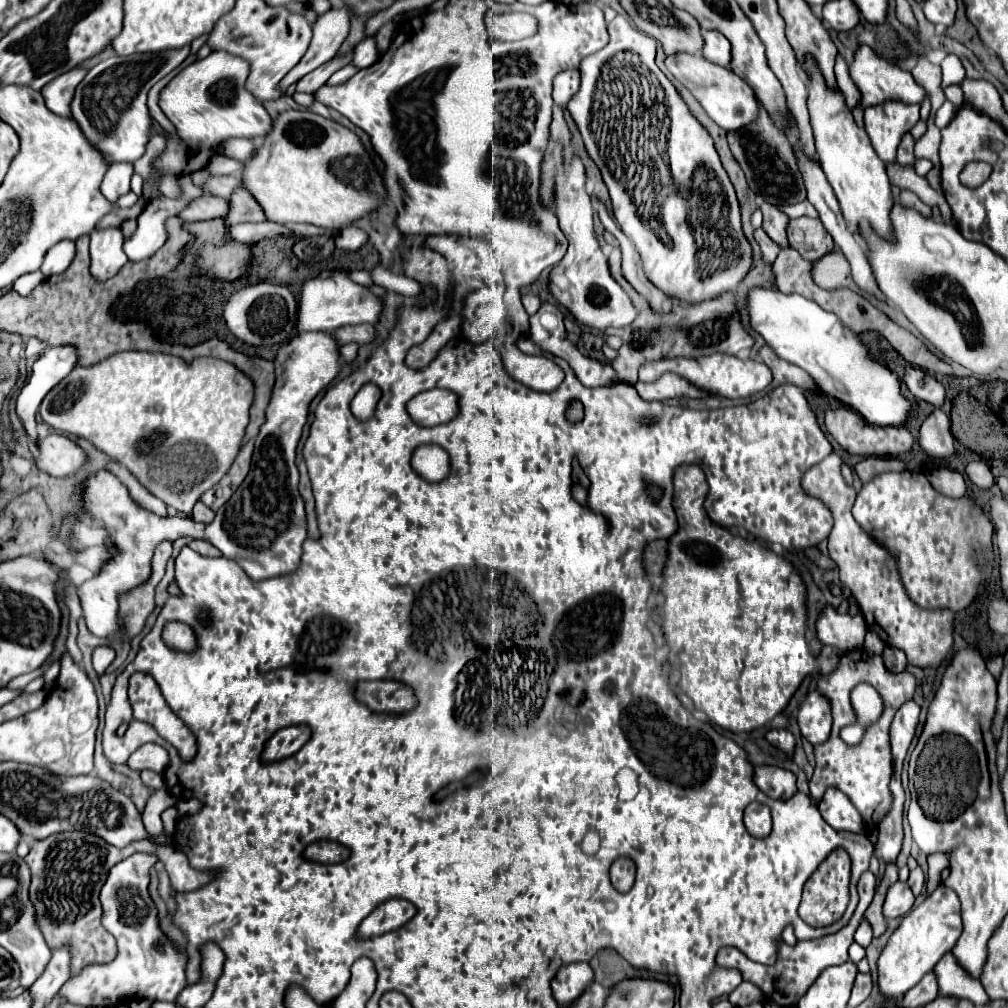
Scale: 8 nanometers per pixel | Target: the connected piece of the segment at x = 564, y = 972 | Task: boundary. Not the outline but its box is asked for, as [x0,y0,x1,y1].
[552,963,594,1005]

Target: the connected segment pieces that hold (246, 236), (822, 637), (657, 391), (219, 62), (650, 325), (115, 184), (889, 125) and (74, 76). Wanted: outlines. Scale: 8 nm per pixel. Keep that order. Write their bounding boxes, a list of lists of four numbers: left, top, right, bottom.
[[226,221,296,245],[816,605,864,651],[634,373,710,401],[158,51,272,175],[606,279,754,383],[100,163,132,205],[864,101,920,163],[42,67,88,117]]

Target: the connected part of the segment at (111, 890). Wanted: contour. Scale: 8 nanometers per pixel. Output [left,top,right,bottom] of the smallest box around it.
[58,853,186,1007]

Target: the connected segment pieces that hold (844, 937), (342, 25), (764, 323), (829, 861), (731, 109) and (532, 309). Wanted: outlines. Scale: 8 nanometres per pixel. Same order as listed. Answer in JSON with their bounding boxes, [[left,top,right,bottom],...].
[[716,871,876,1007],[280,7,352,89],[748,287,914,427],[800,853,851,927],[666,53,758,131],[522,294,540,316]]

